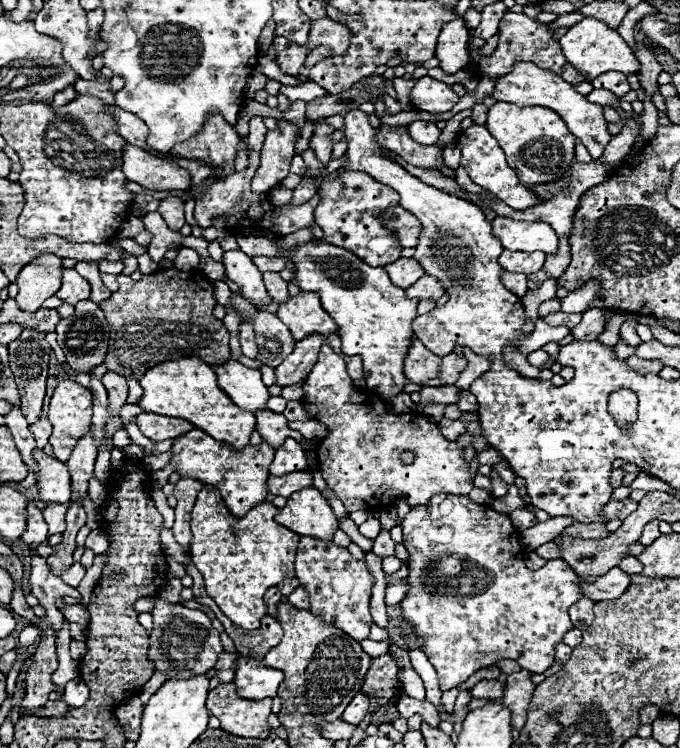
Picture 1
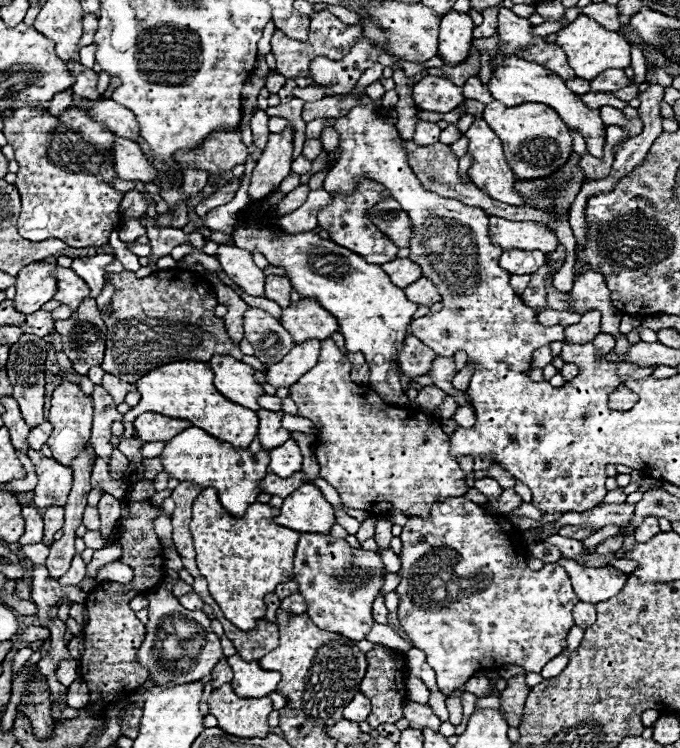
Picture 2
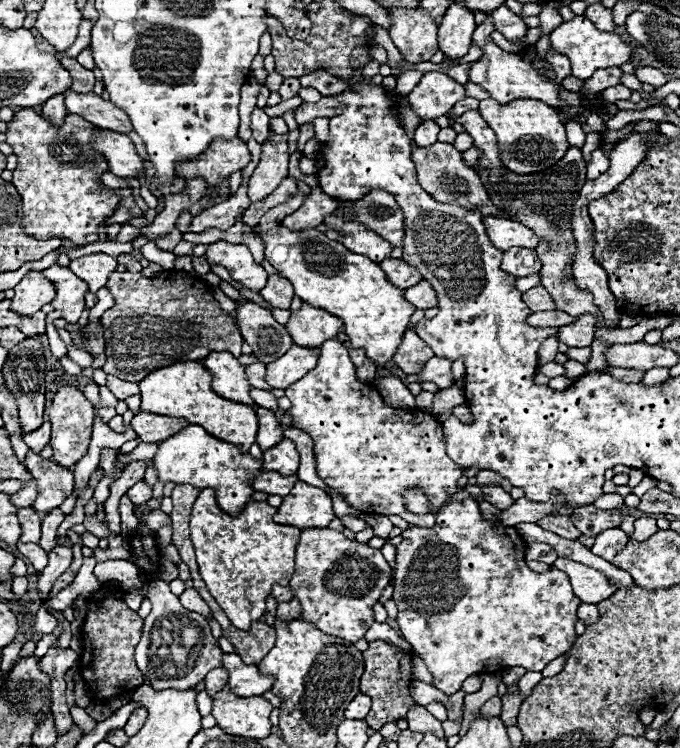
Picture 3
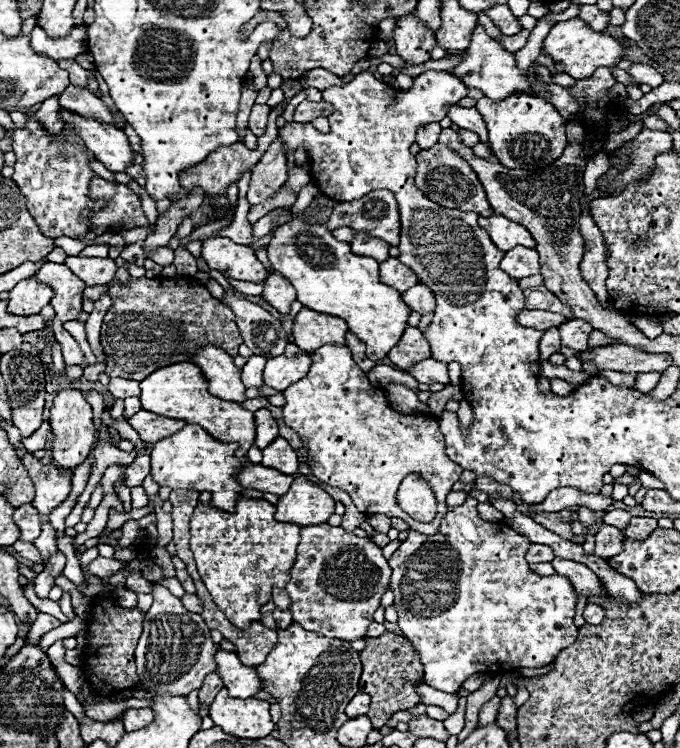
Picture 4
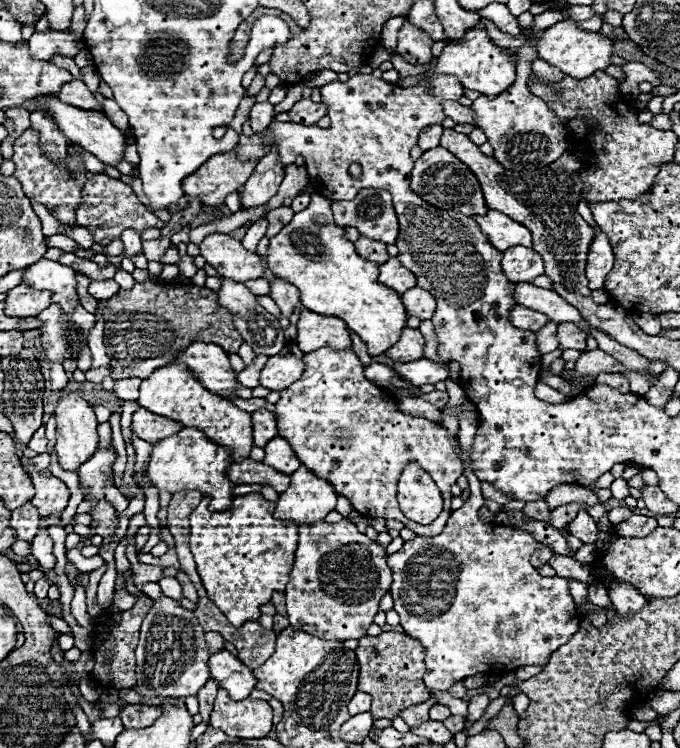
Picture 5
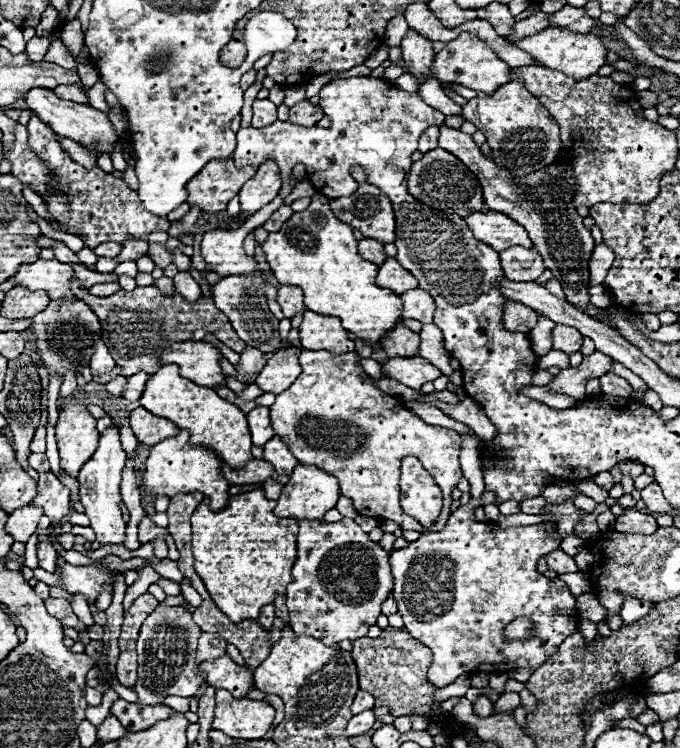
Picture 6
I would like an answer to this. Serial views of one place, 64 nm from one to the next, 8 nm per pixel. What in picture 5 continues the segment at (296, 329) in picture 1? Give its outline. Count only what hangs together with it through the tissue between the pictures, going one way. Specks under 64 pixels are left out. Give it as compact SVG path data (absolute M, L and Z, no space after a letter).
M302 310L302 316L298 320L296 342L298 342L298 348L302 352L314 352L318 348L336 348L336 350L352 348L350 332L344 326L344 320L336 320L336 316L316 316L316 312L308 312L308 310Z

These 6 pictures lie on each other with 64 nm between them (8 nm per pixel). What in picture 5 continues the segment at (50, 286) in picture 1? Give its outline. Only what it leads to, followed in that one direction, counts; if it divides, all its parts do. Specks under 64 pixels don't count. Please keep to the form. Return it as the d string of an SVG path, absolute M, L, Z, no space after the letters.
M22 282L20 286L16 286L8 292L4 314L14 316L14 318L38 316L44 308L50 306L50 298L52 298L52 292L34 290L26 282Z

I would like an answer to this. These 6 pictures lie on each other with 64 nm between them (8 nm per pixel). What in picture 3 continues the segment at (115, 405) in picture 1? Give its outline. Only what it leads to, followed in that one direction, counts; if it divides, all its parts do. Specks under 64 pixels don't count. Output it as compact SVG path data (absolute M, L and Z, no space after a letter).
M108 376L106 388L108 388L118 400L126 400L128 396L138 394L138 384L136 384L136 382L126 382L126 380L120 380L120 378L116 378L116 376Z

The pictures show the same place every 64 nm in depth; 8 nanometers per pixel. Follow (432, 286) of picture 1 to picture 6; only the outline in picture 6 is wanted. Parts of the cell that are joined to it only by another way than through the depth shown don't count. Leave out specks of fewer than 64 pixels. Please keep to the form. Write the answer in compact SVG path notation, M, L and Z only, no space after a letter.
M414 288L414 290L408 290L404 292L402 296L402 302L404 302L404 308L402 308L402 318L412 318L412 320L418 320L422 324L430 324L432 322L432 316L434 316L434 310L436 310L436 304L432 300L432 296L420 288Z

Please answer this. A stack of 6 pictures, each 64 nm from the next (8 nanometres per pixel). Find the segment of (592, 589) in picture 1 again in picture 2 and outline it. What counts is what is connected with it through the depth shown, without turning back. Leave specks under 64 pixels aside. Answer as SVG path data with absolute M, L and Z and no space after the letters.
M560 558L558 564L566 568L574 592L582 602L604 602L616 596L626 584L626 576L616 568L590 568L568 558Z

